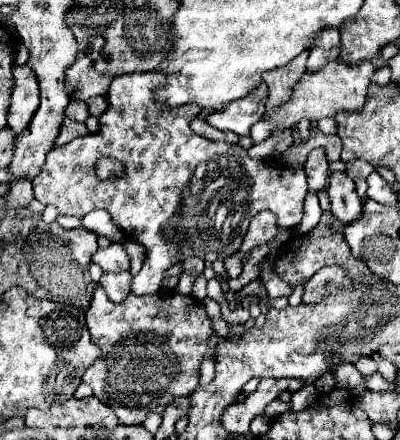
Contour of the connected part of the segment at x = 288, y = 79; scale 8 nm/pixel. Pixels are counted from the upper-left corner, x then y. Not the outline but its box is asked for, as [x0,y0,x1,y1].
[262,50,308,116]

